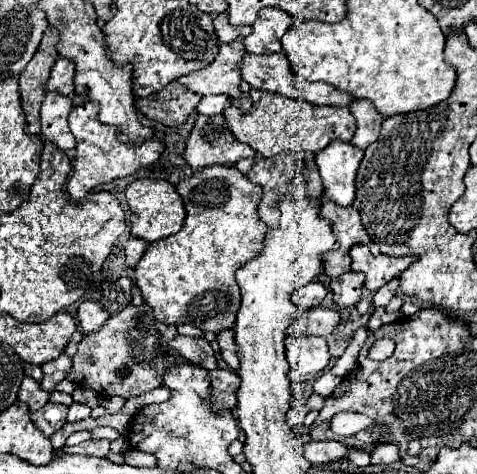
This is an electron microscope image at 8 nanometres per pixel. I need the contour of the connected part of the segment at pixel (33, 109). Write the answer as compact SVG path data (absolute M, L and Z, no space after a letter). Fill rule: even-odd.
M48 28L44 32L44 38L34 54L34 58L28 62L28 66L22 70L18 84L20 84L20 98L22 98L22 110L26 116L26 132L30 136L40 136L40 106L46 94L46 80L48 74L58 58L56 44L58 44L58 30Z

